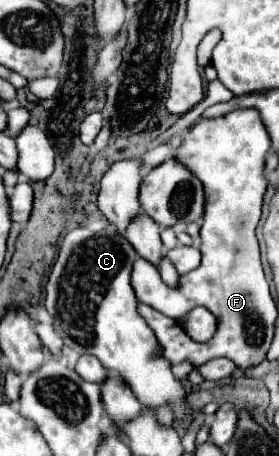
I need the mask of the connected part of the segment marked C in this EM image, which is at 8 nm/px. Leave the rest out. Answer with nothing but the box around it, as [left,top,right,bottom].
[46,228,186,422]

